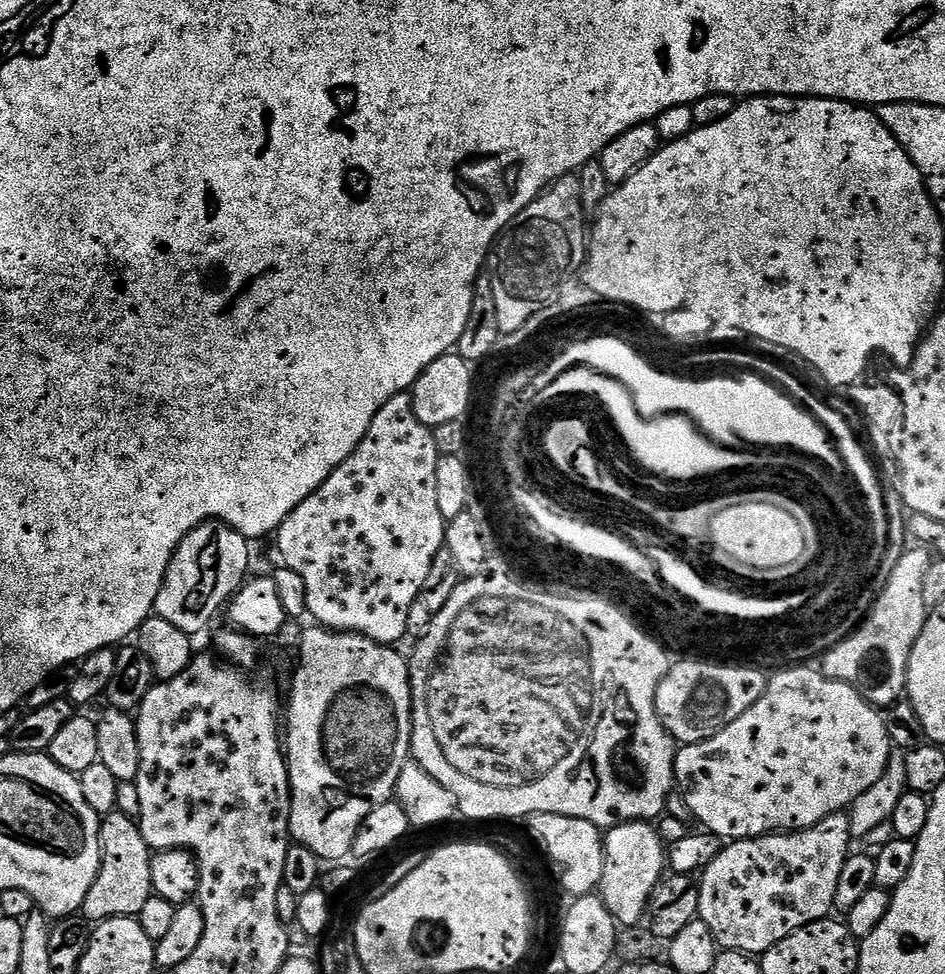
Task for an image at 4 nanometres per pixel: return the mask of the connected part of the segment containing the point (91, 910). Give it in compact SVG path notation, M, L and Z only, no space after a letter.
M114 811L108 813L100 822L100 869L94 878L94 886L90 886L90 894L86 894L86 902L82 909L85 921L99 922L123 916L135 917L142 906L154 895L152 891L152 858L154 852L149 848L146 838L142 838L142 830L135 819L126 814Z

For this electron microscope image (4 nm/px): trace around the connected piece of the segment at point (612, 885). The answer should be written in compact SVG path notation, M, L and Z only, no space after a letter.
M633 822L630 824L619 824L617 828L607 829L603 833L604 838L604 869L600 879L598 895L600 901L610 910L610 914L620 926L636 926L645 919L648 911L648 901L652 899L653 891L658 883L657 877L644 876L644 868L652 864L652 860L661 859L662 841L656 835L653 825L648 822Z

